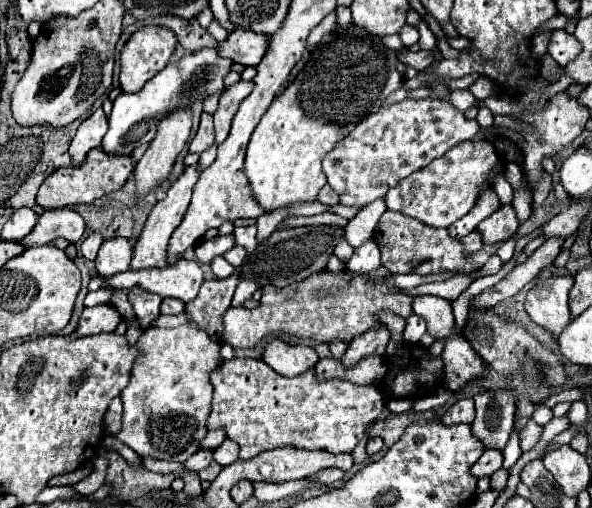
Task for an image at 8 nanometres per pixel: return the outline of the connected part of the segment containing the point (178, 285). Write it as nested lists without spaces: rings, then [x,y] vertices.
[[[181,258],[177,264],[167,268],[147,268],[147,270],[127,270],[123,274],[115,274],[113,278],[91,278],[89,290],[99,290],[103,284],[113,288],[133,288],[139,286],[147,292],[159,294],[161,298],[177,298],[183,302],[191,302],[199,286],[203,282],[203,270],[197,262]]]

